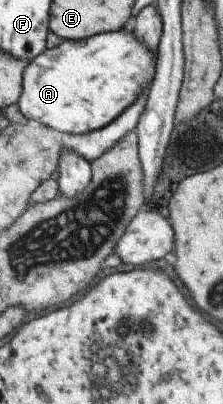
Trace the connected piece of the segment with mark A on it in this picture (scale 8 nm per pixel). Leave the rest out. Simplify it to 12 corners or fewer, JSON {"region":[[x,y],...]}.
{"region":[[123,28],[43,49],[22,74],[28,122],[82,135],[155,74]]}

